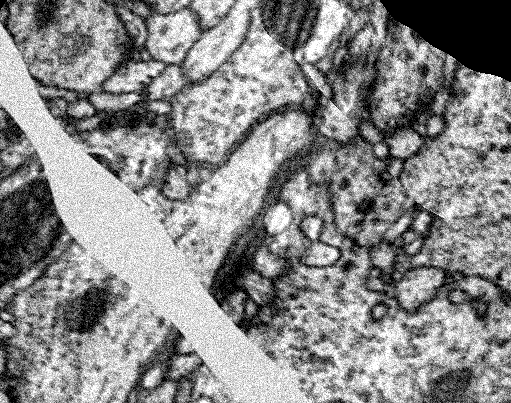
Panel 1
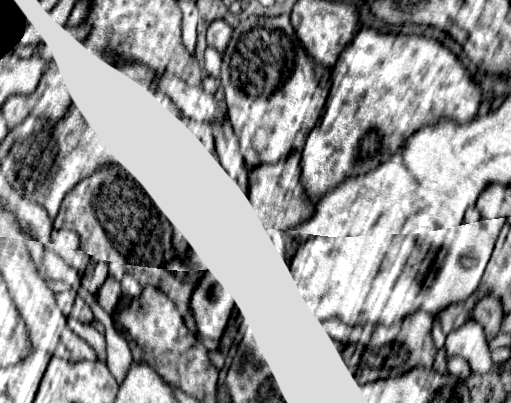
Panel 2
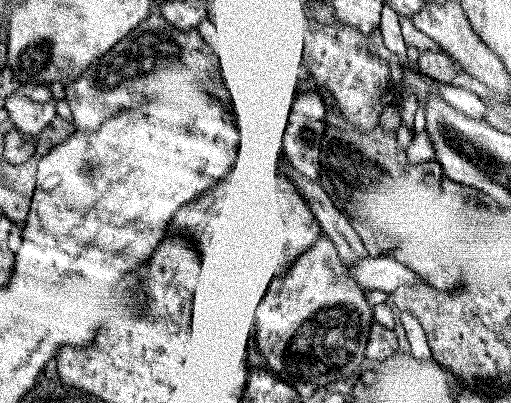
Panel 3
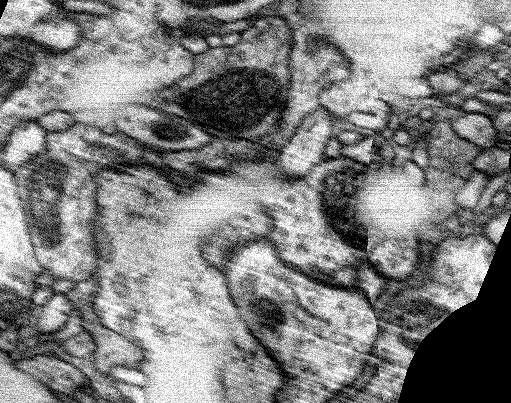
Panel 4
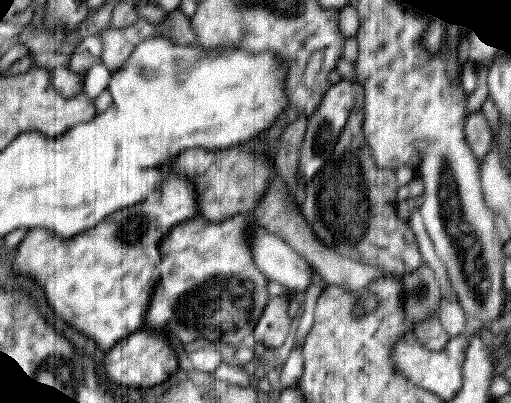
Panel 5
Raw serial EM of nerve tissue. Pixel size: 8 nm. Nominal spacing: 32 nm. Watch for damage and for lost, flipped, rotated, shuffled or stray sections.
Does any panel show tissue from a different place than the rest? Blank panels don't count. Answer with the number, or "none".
1

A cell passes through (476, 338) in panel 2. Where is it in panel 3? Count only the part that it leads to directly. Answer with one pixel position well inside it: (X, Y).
(32, 118)

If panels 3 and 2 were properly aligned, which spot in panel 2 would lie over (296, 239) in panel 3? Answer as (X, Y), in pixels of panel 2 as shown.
(274, 175)

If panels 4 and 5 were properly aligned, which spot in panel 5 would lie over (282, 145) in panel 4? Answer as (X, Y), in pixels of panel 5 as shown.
(291, 244)

